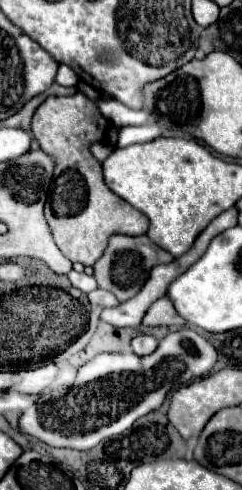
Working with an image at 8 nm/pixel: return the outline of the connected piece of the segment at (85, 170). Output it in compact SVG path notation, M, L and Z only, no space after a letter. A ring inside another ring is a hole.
M81 91L69 97L47 97L31 121L31 131L41 149L55 159L53 191L45 217L57 247L73 263L93 265L115 233L145 235L149 229L149 219L105 185L101 163L89 151L93 143L105 141L109 125L111 121L101 115L97 103L87 99Z

